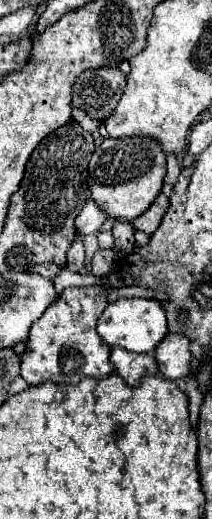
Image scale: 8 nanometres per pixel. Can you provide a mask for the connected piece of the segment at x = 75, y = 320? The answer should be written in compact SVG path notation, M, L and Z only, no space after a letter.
M100 286L66 288L64 292L60 292L58 298L46 308L42 318L38 318L30 328L26 350L20 356L20 376L30 386L38 386L48 380L56 384L78 384L84 376L104 378L112 374L112 348L102 342L96 332L96 322L106 306L108 292Z

